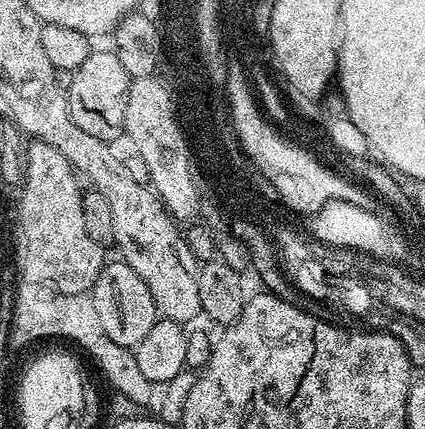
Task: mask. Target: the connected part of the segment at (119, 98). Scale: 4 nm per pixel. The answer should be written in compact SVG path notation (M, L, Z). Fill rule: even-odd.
M108 48L93 49L86 60L82 60L80 67L71 71L70 78L72 83L67 83L66 93L74 124L78 124L82 132L90 132L90 136L98 136L103 142L112 142L116 137L121 137L124 134L130 75L122 68L118 56Z

